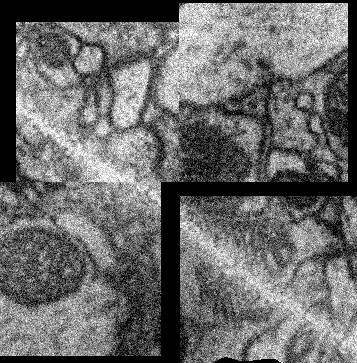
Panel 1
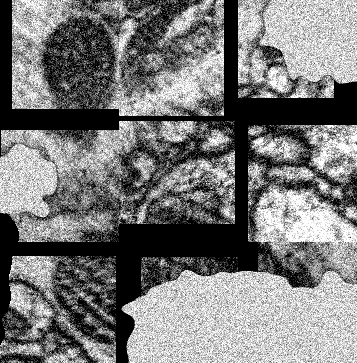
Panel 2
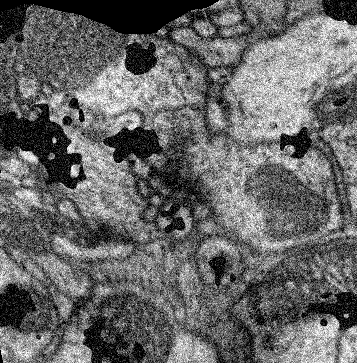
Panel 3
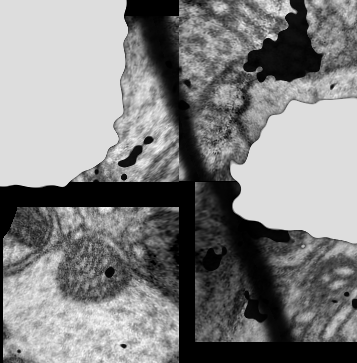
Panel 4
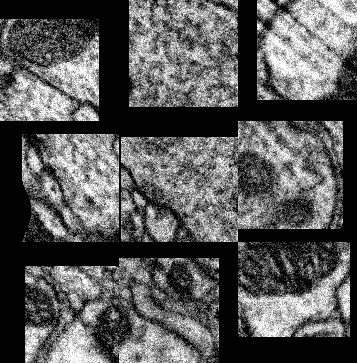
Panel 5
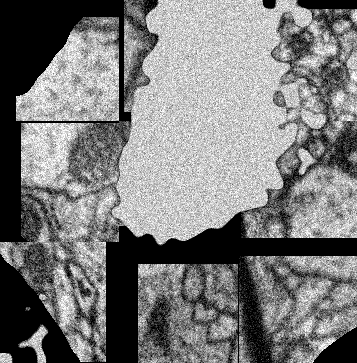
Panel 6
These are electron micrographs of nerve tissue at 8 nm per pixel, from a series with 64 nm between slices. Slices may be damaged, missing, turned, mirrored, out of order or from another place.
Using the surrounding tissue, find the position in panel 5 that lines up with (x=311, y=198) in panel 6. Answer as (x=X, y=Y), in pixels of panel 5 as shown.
(x=307, y=69)

